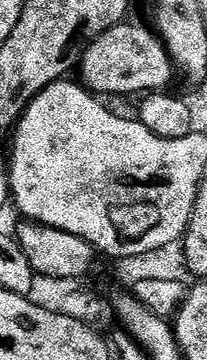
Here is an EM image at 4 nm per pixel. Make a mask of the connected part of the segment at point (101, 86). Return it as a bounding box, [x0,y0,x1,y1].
[79,24,175,96]

